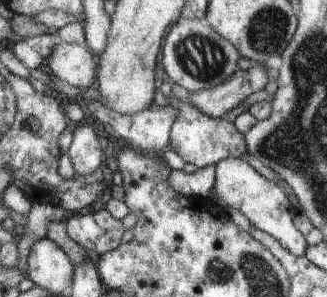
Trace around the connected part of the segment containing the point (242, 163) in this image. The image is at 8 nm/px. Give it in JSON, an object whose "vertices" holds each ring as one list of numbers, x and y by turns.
{"vertices":[[228,158,219,161,215,166,213,188,212,203,219,203,225,210,229,207,238,209,254,227,279,241,292,255,304,256,307,247,305,235,292,222,297,213,296,208,290,204,286,192,281,187,262,177,246,160]]}

